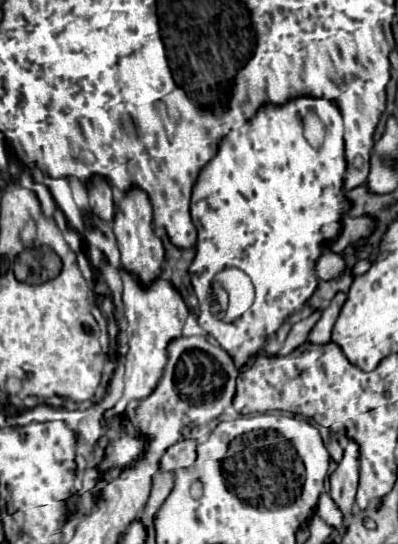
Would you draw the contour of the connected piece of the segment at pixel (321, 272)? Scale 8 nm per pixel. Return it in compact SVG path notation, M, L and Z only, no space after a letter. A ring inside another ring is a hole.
M327 251L321 255L321 259L317 261L317 267L315 267L319 279L323 281L331 281L331 279L339 279L345 271L347 271L347 259L343 253L333 253L333 251Z

